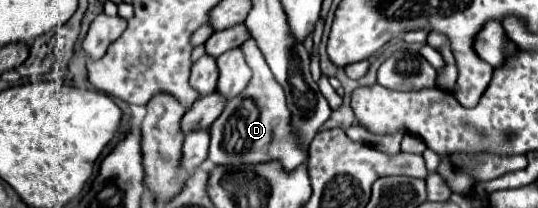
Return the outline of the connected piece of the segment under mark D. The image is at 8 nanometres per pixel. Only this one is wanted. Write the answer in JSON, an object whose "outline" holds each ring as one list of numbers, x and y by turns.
{"outline":[[249,37,239,49,243,51,247,65,251,67,253,77,245,87,245,91,235,99,231,99,225,105,225,111,219,115,219,119,209,127,211,147,207,159,213,165,243,165,243,163,261,163,269,159,279,159,285,169,295,169,299,163,307,159,307,153,301,151,299,139,293,137,283,87,275,81,253,37]]}

